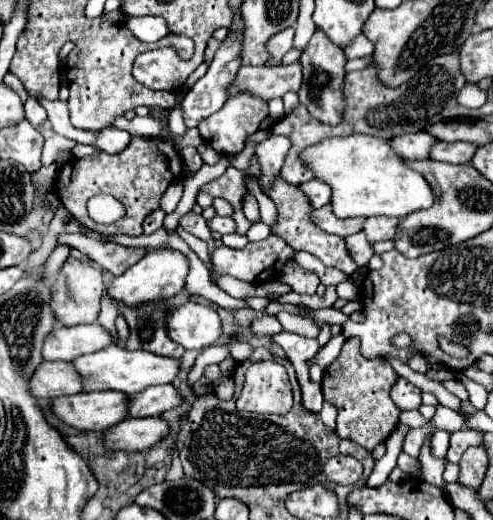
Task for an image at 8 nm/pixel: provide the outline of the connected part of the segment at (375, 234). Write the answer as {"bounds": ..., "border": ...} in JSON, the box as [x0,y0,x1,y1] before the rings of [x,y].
{"bounds":[364,216,400,244],"border":[[[372,216],[366,218],[364,222],[364,232],[368,236],[368,240],[374,244],[378,240],[390,240],[396,236],[400,226],[400,218],[394,216]]]}

